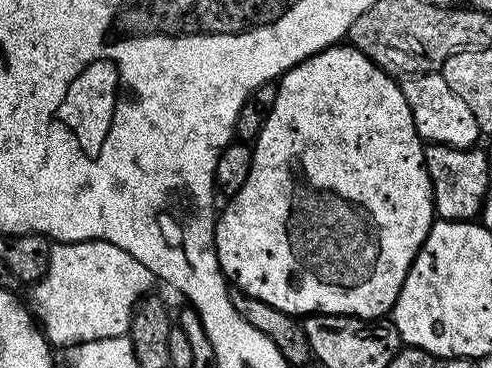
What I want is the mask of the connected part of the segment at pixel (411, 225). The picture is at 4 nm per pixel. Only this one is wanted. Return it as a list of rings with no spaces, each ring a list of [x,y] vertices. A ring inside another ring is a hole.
[[[338,44],[295,64],[290,71],[283,73],[276,88],[274,106],[266,113],[263,128],[253,141],[249,178],[245,178],[245,186],[226,201],[224,208],[222,205],[215,221],[215,249],[221,270],[244,296],[261,298],[261,302],[269,302],[269,306],[277,306],[277,310],[296,318],[316,312],[360,316],[362,320],[386,317],[397,302],[397,294],[401,294],[401,286],[415,255],[421,250],[436,219],[435,204],[431,201],[431,179],[423,165],[425,144],[413,126],[413,114],[405,102],[402,87],[390,73],[382,71],[350,44]]]

